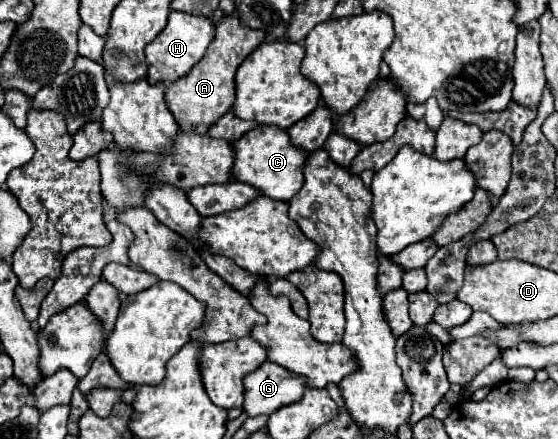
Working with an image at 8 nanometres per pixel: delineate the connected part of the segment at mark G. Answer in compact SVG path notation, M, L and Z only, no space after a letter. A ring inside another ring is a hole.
M266 361L252 375L246 375L244 389L244 411L256 417L272 415L280 407L298 403L310 387L306 385L306 377Z

